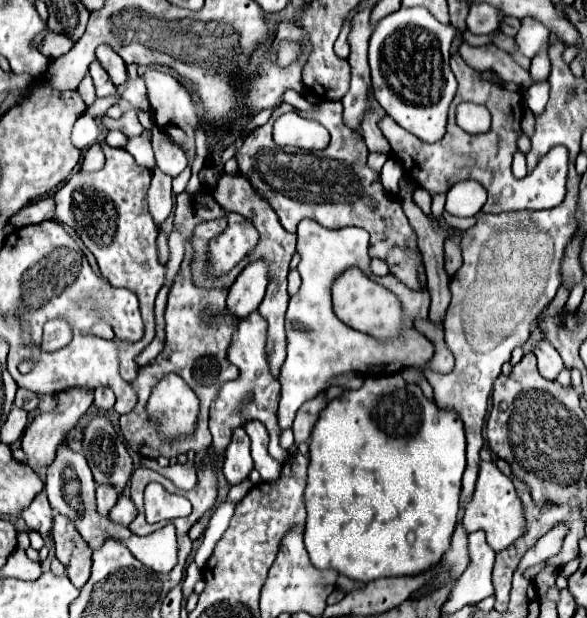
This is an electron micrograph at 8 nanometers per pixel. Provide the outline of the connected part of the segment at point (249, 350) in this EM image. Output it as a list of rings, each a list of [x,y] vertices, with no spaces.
[[[253,311],[245,319],[239,321],[239,329],[233,335],[231,347],[229,347],[229,361],[239,367],[239,377],[235,381],[223,383],[217,399],[211,405],[211,417],[209,417],[209,429],[213,433],[213,447],[215,451],[225,451],[227,443],[231,441],[231,431],[251,419],[261,421],[271,435],[271,457],[275,457],[281,465],[287,461],[287,451],[279,447],[279,427],[277,427],[277,405],[281,395],[281,383],[271,373],[269,361],[267,361],[267,321],[259,315],[259,311]]]

